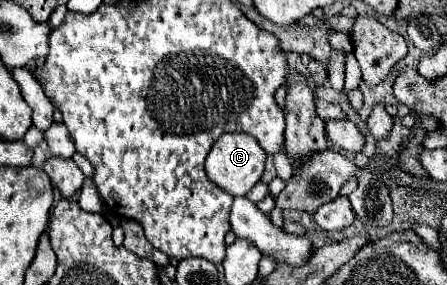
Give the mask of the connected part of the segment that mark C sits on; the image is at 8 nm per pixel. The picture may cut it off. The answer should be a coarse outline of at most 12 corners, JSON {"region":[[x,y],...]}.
{"region":[[223,133],[205,171],[233,197],[263,175],[267,153],[249,133]]}

